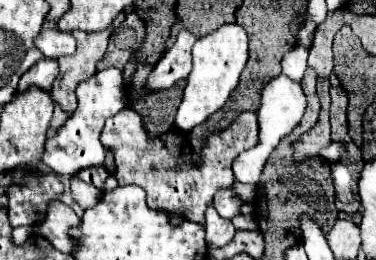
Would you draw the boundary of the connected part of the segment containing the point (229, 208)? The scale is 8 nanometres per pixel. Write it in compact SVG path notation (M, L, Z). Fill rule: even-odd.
M230 188L228 190L218 190L216 196L214 196L214 208L218 210L220 216L224 216L228 220L238 214L240 206L242 206L242 200L234 198L234 194L232 194Z

